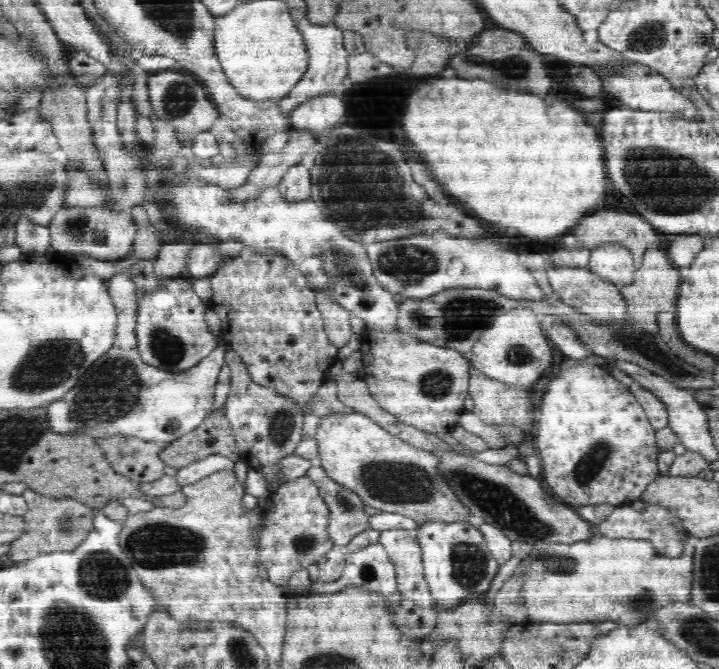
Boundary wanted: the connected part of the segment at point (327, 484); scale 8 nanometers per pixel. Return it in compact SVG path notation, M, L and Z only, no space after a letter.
M319 463L307 476L317 486L328 509L327 533L332 542L347 545L353 536L370 528L372 515L366 512L366 501L358 491L332 479Z

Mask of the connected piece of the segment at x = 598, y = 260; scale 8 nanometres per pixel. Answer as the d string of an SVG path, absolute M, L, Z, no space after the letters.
M602 242L592 250L589 267L618 290L631 284L637 271L634 254L621 242Z

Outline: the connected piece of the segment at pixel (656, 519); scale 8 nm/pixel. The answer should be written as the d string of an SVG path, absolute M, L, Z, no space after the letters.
M630 504L615 505L608 518L602 520L596 527L600 535L608 538L648 541L654 546L657 554L662 556L675 557L681 551L679 530L682 526L659 506L647 505L645 510L636 511L630 507Z

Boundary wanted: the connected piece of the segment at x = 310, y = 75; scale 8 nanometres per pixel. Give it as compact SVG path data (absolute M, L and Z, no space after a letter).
M305 19L298 22L299 29L303 31L304 37L308 45L308 51L311 54L310 66L308 66L307 73L304 74L302 80L296 84L296 88L292 90L292 94L288 94L280 100L280 105L290 115L291 110L303 100L312 98L320 92L325 93L330 89L336 90L340 88L341 80L347 74L347 56L343 46L343 31L340 30L334 23L324 25L314 25L306 22Z

